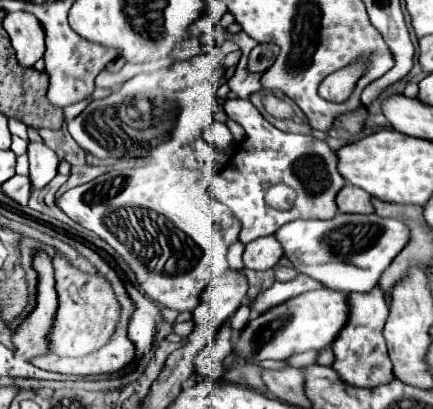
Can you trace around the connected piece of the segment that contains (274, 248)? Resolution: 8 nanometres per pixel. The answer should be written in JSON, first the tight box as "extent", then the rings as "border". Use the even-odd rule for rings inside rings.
{"extent":[244,235,284,271],"border":[[[274,235],[254,239],[244,249],[244,267],[254,271],[266,271],[266,269],[272,269],[282,255],[284,255],[284,249]]]}

